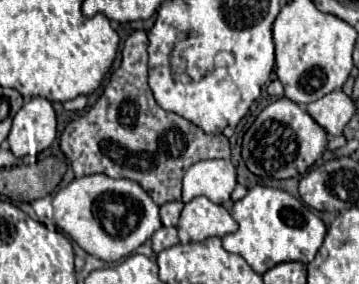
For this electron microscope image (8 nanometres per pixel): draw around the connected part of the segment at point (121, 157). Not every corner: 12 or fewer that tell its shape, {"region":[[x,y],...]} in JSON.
{"region":[[134,30],[102,96],[62,136],[74,174],[162,206],[228,138],[162,110]]}

